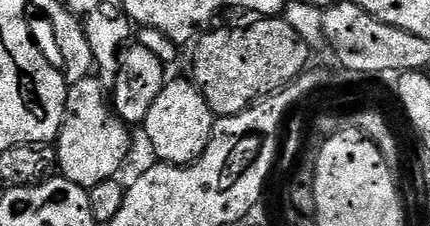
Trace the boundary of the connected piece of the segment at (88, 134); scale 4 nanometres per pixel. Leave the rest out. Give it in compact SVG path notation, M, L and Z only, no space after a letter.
M87 78L69 85L66 117L56 141L61 175L87 190L105 180L115 179L130 152L131 129L119 120L108 99L107 89L105 92L102 87L103 81L98 78Z

